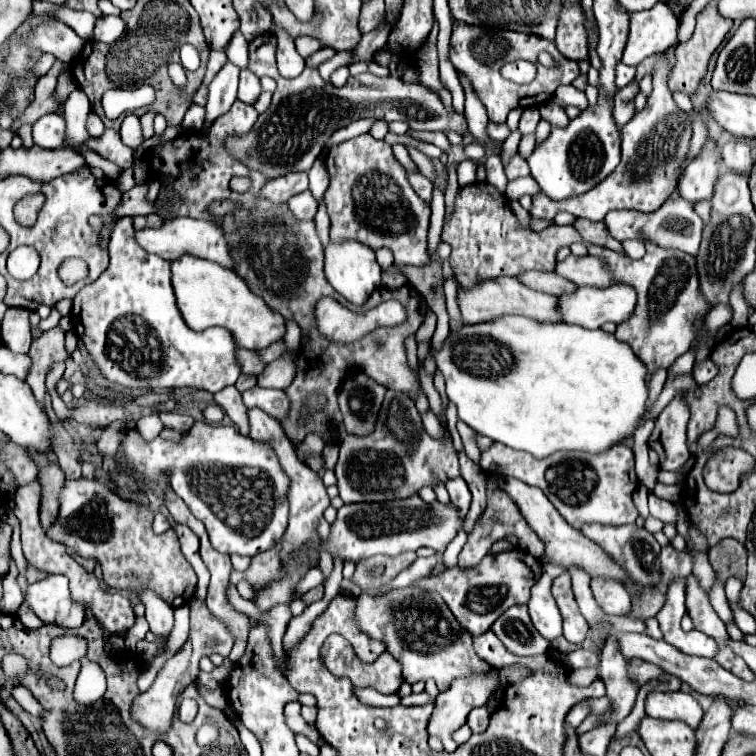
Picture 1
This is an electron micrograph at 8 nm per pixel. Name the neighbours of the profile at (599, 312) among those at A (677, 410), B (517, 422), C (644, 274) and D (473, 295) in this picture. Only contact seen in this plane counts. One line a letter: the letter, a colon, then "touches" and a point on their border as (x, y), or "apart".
A: apart
B: touches (580, 325)
C: touches (636, 300)
D: touches (559, 308)

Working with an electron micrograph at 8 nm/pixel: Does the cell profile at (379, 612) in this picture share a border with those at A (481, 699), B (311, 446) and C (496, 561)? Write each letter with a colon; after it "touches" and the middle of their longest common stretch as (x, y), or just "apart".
A: touches (463, 676)
B: apart
C: touches (446, 605)

